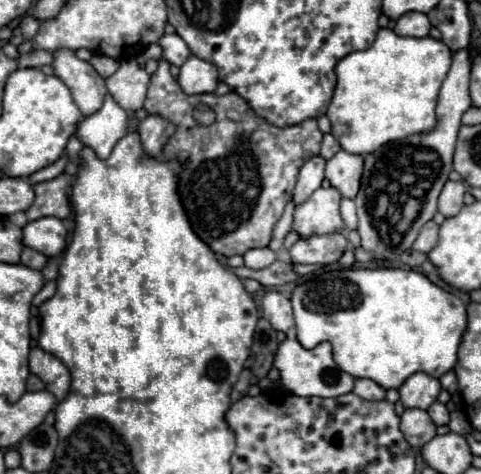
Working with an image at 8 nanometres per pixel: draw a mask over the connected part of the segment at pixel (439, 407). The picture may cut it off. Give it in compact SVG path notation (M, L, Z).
M435 401L427 411L429 411L435 425L447 425L449 423L449 411L447 411L447 407L443 403Z

